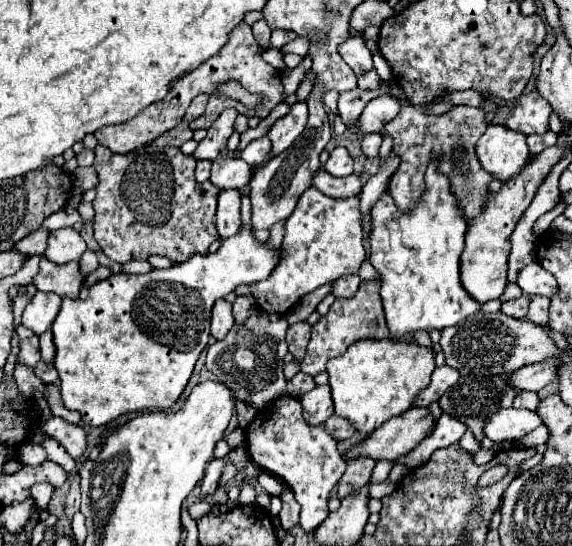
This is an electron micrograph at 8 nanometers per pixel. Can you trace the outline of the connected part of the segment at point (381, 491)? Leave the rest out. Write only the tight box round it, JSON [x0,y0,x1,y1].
[370,480,396,500]

